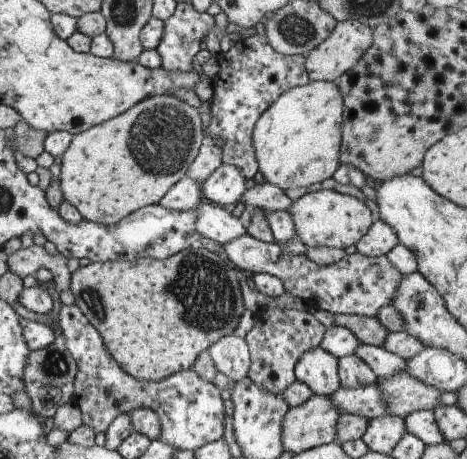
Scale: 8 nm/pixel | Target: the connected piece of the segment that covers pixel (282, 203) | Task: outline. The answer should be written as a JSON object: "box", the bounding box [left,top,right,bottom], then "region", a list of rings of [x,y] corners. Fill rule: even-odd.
{"box":[240,181,292,211],"region":[[[264,181],[262,184],[255,183],[255,186],[246,188],[241,195],[240,201],[248,207],[265,209],[267,211],[279,209],[287,211],[292,203],[282,188],[267,181]]]}

